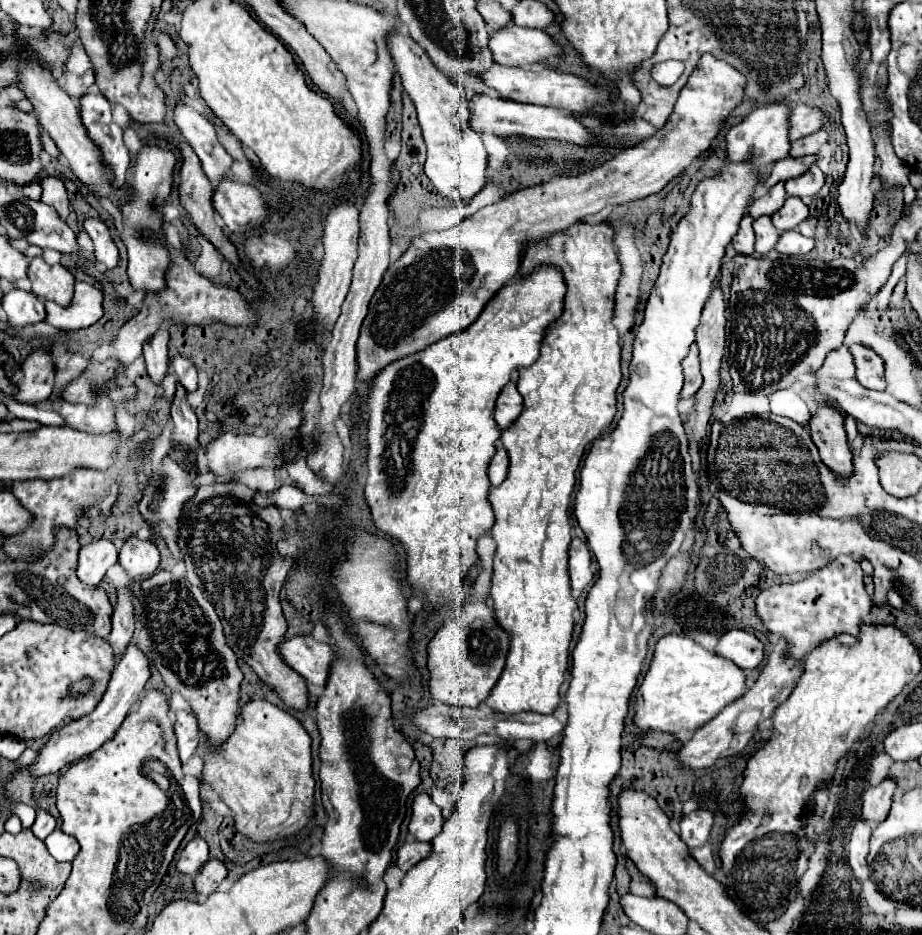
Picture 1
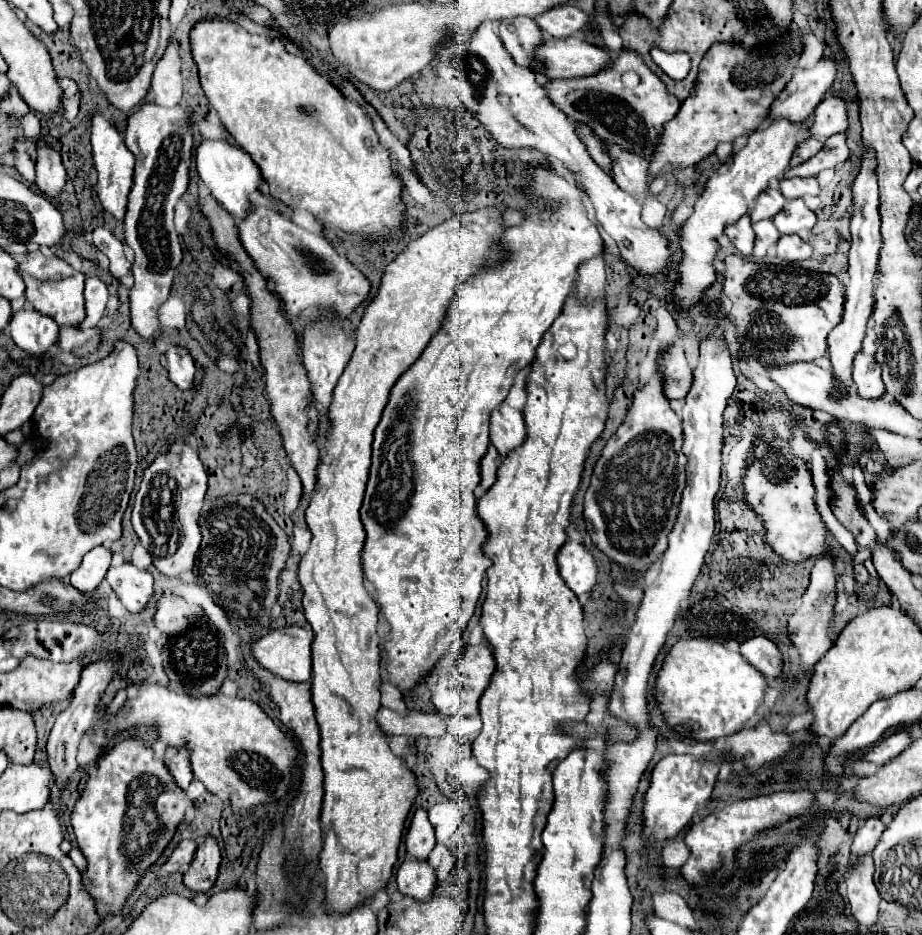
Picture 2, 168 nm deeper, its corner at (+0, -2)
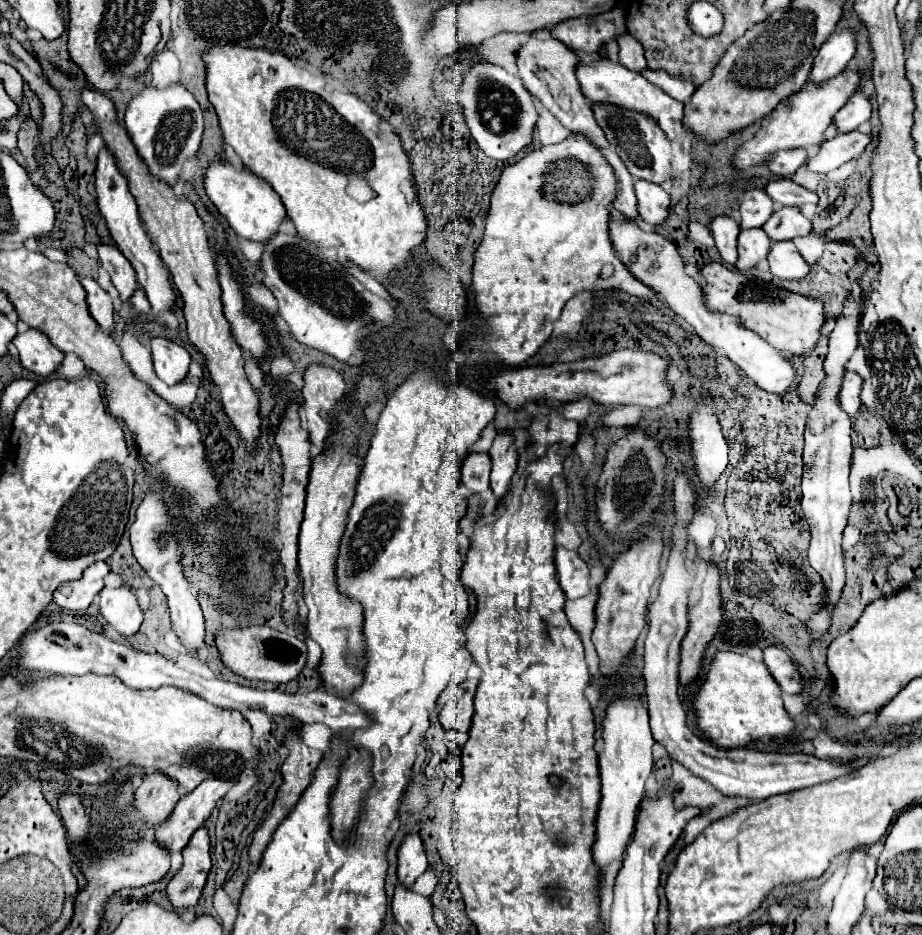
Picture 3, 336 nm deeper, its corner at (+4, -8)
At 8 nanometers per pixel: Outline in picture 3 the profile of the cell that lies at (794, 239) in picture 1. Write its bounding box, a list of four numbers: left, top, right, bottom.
[768,242,810,280]

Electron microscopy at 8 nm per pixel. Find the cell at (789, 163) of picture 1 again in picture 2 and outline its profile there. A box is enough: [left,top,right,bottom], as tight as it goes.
[784,134,848,178]

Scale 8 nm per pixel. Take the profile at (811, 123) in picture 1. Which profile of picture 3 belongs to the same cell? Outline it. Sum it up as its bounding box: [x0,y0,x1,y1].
[834,92,872,132]

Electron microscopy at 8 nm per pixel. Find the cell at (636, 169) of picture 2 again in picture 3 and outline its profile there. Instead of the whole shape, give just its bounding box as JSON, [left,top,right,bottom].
[634,180,670,226]

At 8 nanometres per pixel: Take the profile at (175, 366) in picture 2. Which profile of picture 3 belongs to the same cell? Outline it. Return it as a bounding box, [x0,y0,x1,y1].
[150,338,190,386]

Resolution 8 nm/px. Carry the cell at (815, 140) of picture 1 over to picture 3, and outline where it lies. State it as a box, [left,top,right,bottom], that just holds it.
[768,148,806,178]

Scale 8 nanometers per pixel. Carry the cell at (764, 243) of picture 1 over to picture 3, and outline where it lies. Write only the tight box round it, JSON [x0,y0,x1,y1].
[736,228,772,270]

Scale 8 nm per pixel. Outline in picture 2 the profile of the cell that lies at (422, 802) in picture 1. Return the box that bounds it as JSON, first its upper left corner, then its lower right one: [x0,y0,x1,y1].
[404,808,436,860]

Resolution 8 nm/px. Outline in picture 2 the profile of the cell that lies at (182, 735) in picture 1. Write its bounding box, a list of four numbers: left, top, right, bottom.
[164,746,192,790]

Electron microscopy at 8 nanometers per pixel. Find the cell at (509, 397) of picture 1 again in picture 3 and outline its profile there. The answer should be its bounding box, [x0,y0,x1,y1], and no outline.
[490,434,518,502]

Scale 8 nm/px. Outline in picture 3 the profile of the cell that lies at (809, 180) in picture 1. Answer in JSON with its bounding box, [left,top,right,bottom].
[764,178,818,208]

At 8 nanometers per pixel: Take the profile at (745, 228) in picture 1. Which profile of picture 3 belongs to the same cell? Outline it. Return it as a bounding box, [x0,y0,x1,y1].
[708,216,740,264]

